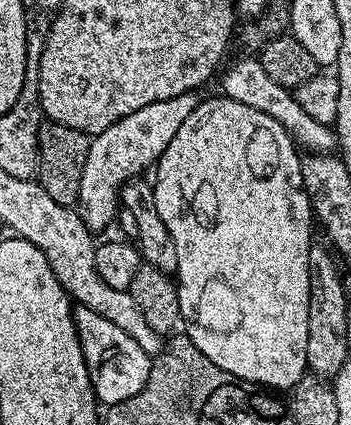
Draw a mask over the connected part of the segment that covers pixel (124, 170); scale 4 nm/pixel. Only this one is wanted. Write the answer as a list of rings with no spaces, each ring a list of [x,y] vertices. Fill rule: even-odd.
[[[190,93],[157,104],[145,104],[145,108],[137,108],[137,112],[117,120],[117,124],[109,124],[109,128],[90,139],[77,203],[77,210],[90,231],[98,232],[114,223],[121,207],[119,192],[123,185],[136,181],[146,166],[147,169],[154,167],[165,148],[169,148],[169,140],[177,136],[177,128],[185,124],[189,112],[197,108],[199,101],[194,93]]]

